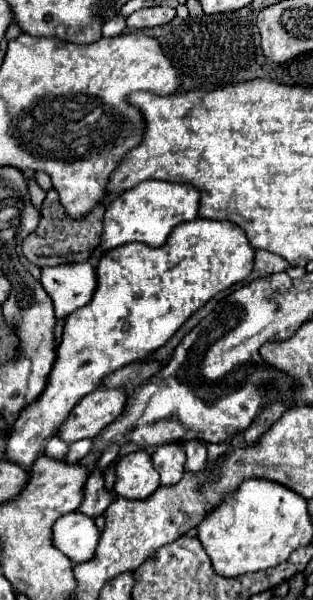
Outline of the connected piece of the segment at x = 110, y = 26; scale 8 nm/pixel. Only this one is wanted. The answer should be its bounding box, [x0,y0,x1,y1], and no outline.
[102,16,126,36]

